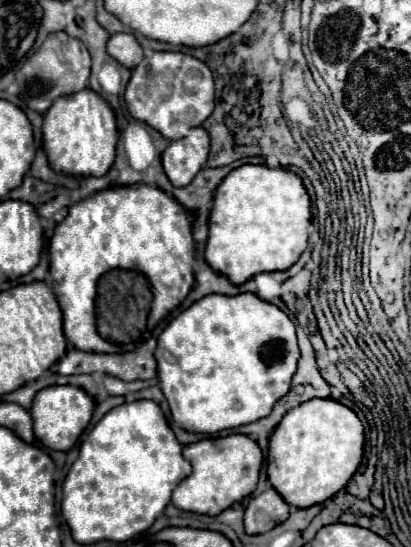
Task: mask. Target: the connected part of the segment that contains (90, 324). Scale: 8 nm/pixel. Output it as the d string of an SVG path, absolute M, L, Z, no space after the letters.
M151 184L105 188L69 206L69 214L57 224L49 242L51 289L63 312L67 342L87 352L117 354L117 348L97 332L94 305L99 277L111 268L139 270L149 278L153 290L149 320L163 320L175 310L195 282L195 218L195 212L181 208L173 196Z

